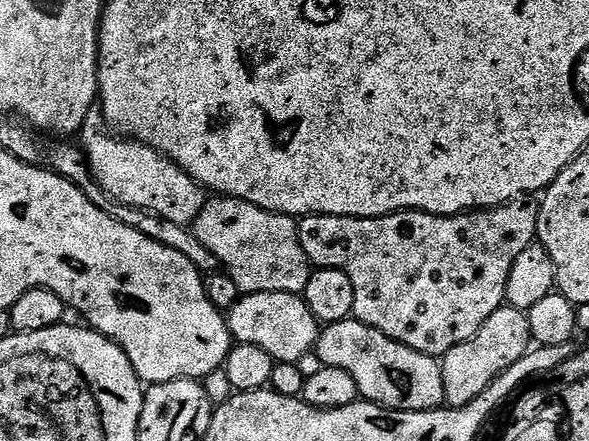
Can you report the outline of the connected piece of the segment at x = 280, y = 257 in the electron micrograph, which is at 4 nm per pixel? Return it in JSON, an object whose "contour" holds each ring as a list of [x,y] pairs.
{"contour":[[[214,197],[211,198],[204,205],[204,209],[200,209],[200,213],[194,218],[192,224],[192,230],[195,237],[200,241],[200,245],[205,245],[209,251],[218,259],[218,266],[221,270],[225,271],[226,274],[232,277],[232,281],[236,281],[239,292],[242,295],[255,295],[256,293],[292,293],[293,295],[302,295],[306,290],[308,281],[312,274],[312,264],[307,259],[304,249],[300,245],[300,237],[298,236],[298,225],[297,222],[289,215],[277,215],[271,211],[265,211],[260,209],[256,205],[252,205],[248,201],[243,199],[227,199],[225,197]]]}

